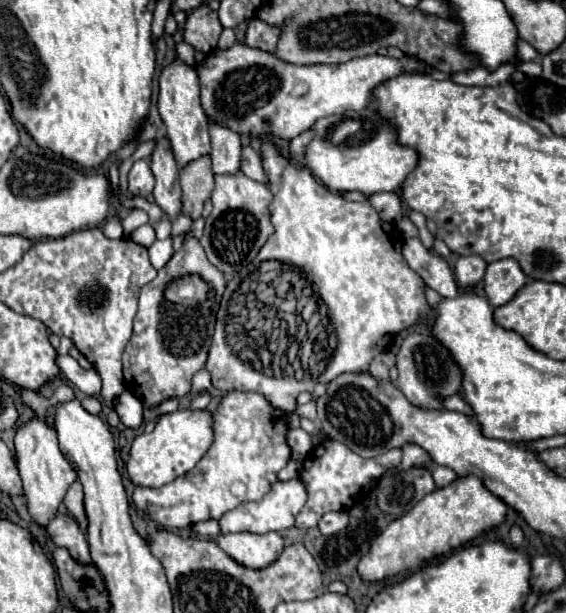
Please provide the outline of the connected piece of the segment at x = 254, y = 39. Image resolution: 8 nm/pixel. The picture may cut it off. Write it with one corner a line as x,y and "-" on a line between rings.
253,18
247,26
245,44
253,46
253,48
267,50
267,52
273,52
275,44
277,44
277,38
279,38
279,30
275,26
269,26
269,24

